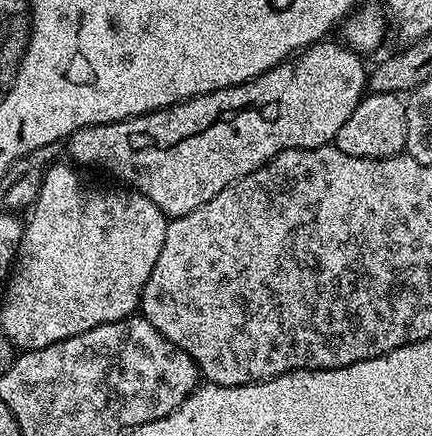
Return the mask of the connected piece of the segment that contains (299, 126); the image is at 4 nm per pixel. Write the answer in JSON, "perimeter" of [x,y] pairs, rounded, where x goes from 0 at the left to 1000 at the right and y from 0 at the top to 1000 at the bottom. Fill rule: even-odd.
{"perimeter":[[[734,96],[690,126],[644,144],[611,172],[579,181],[574,190],[502,204],[481,218],[458,218],[424,236],[375,245],[370,255],[343,255],[306,273],[178,296],[160,321],[162,372],[174,378],[222,374],[241,383],[257,392],[262,408],[278,411],[266,415],[345,452],[345,461],[354,461],[354,470],[363,470],[363,479],[373,479],[373,489],[396,502],[447,489],[447,479],[502,452],[512,433],[539,424],[595,385],[611,383],[653,346],[773,330],[789,287],[808,278],[817,250],[826,250],[845,216],[854,163],[847,151],[840,156],[831,138],[838,135],[833,119],[815,117],[792,96],[766,96]]]}

